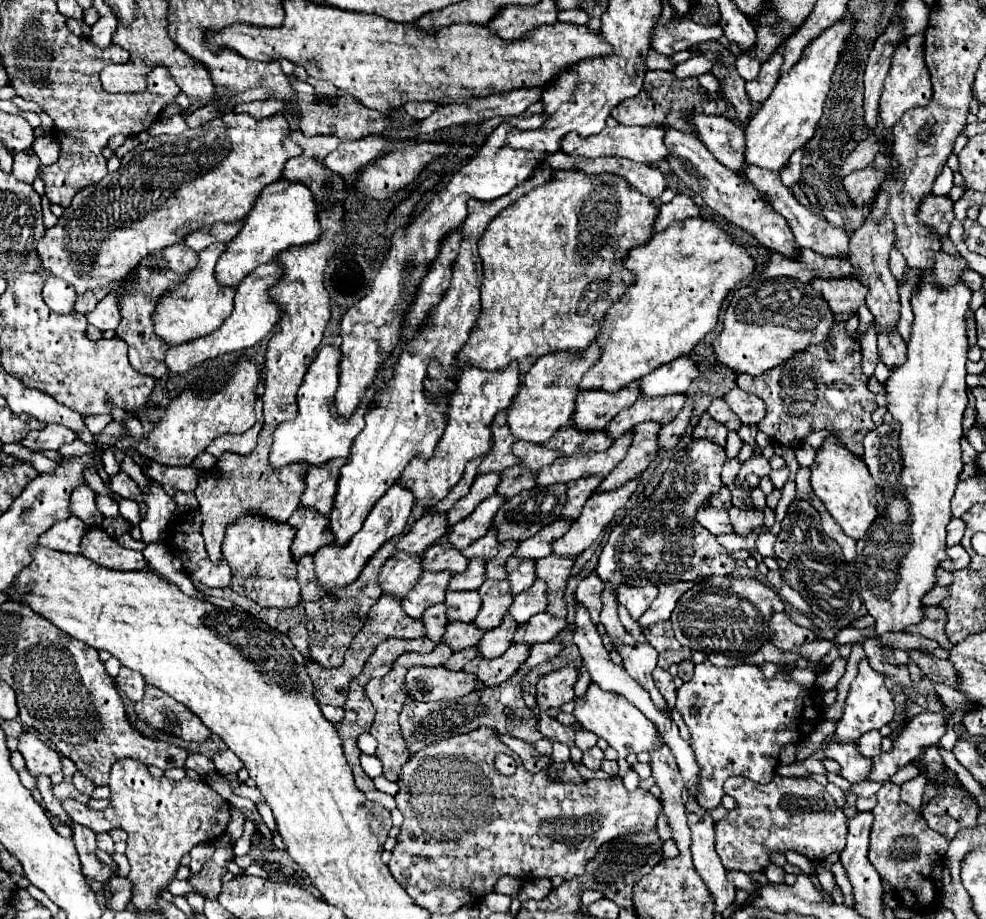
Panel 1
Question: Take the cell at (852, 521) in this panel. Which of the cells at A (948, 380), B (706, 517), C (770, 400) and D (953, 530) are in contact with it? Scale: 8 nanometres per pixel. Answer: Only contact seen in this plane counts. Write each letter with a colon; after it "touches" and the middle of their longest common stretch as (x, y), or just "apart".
A: touches (876, 497)
B: apart
C: touches (846, 447)
D: apart

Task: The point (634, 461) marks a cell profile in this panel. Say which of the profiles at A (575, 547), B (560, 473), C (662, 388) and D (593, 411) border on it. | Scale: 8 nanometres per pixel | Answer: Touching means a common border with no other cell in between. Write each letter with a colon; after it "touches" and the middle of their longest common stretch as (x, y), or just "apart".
A: touches (618, 487)
B: touches (624, 455)
C: apart
D: apart

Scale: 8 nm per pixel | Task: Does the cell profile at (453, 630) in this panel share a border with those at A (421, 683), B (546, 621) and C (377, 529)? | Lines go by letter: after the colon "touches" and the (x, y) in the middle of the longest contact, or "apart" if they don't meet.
A: apart
B: apart
C: apart

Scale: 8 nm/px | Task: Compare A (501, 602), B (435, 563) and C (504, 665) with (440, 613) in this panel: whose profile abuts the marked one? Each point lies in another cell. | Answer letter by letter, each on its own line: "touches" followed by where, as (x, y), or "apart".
A: apart
B: apart
C: apart

